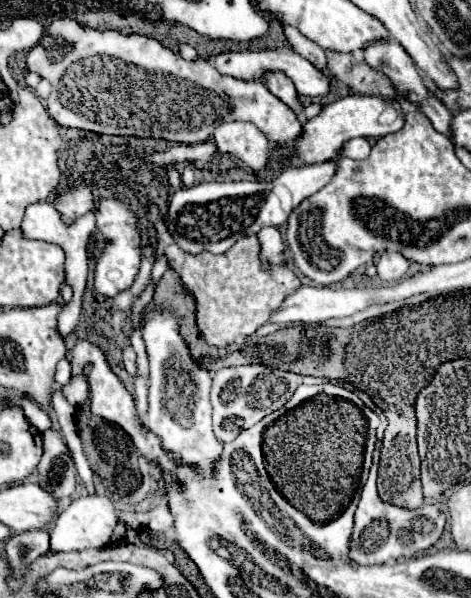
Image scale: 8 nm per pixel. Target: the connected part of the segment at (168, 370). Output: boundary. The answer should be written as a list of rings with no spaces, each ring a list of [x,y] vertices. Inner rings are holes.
[[[147,311],[143,319],[143,339],[149,353],[149,415],[147,427],[161,439],[163,451],[179,465],[197,469],[203,477],[213,477],[213,467],[219,465],[223,443],[215,439],[211,427],[209,387],[211,377],[189,355],[183,343],[177,321],[165,311]]]

